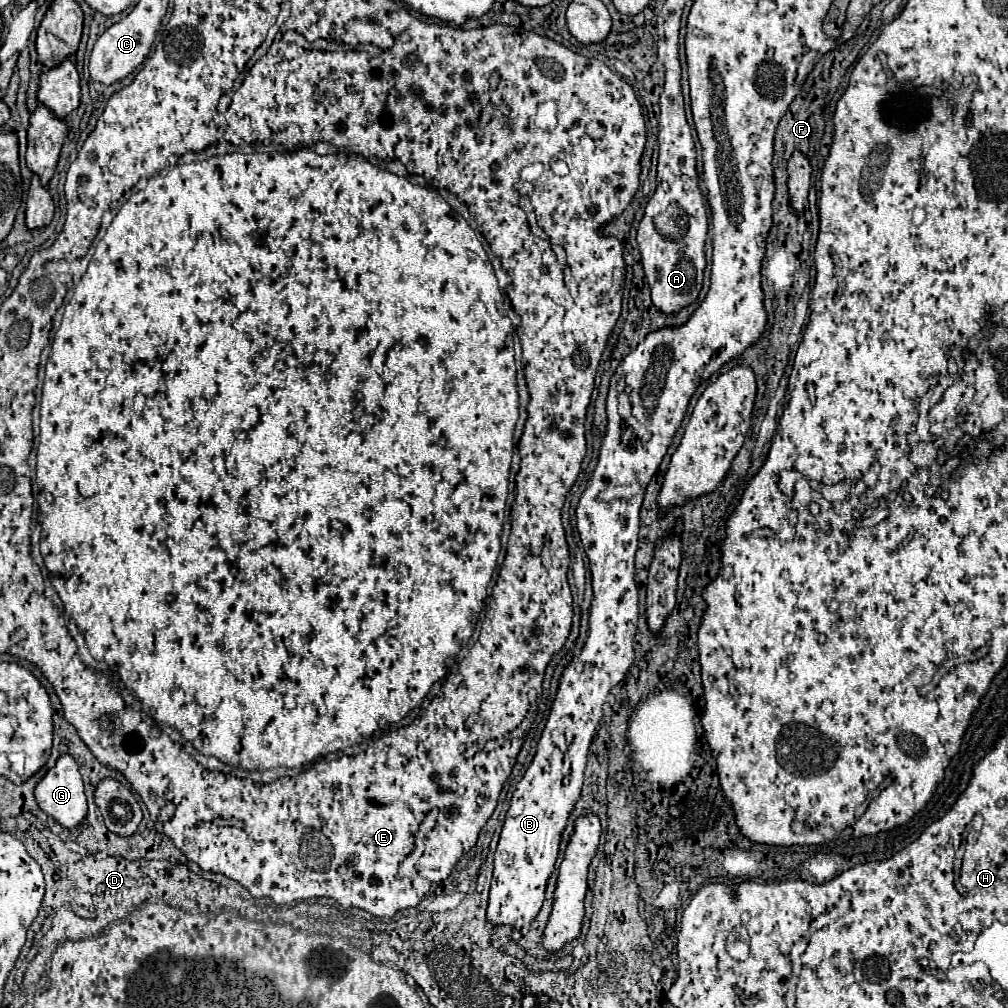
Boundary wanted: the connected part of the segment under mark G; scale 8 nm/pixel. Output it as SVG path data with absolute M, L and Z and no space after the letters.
M70 755L58 757L56 765L36 787L38 807L54 817L62 827L76 827L86 817L84 781L76 761Z

